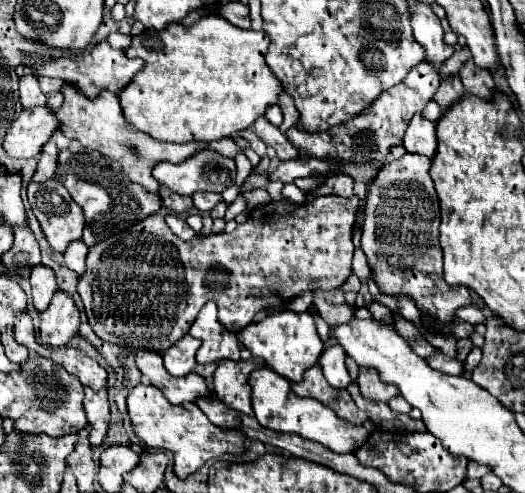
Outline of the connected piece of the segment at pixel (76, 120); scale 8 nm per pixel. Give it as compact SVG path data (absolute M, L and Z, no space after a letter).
M64 86L62 94L64 94L64 104L56 112L56 116L62 122L62 134L70 140L78 140L84 148L96 150L96 152L112 158L114 162L118 162L122 166L122 170L128 174L128 178L132 182L142 184L150 192L158 192L158 182L152 176L154 164L160 164L160 162L180 164L182 160L188 160L190 156L198 154L202 148L210 148L210 150L214 150L214 152L218 152L226 158L236 158L238 154L244 154L250 160L252 168L258 168L258 164L260 164L260 156L254 150L238 148L238 144L232 138L222 138L222 140L216 140L216 142L210 142L210 144L202 144L202 142L188 142L188 144L158 142L158 140L146 136L144 132L136 130L134 126L130 126L124 120L118 96L112 94L112 92L102 92L96 100L90 100L84 94L80 94L78 88Z

